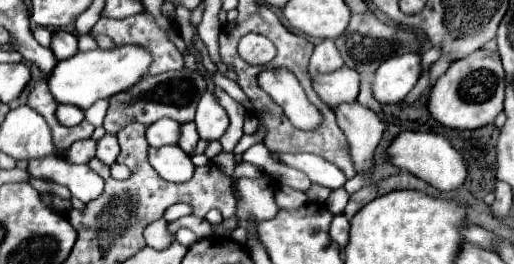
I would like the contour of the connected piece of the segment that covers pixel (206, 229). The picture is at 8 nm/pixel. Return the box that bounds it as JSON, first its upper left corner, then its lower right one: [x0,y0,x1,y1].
[168,215,212,239]

